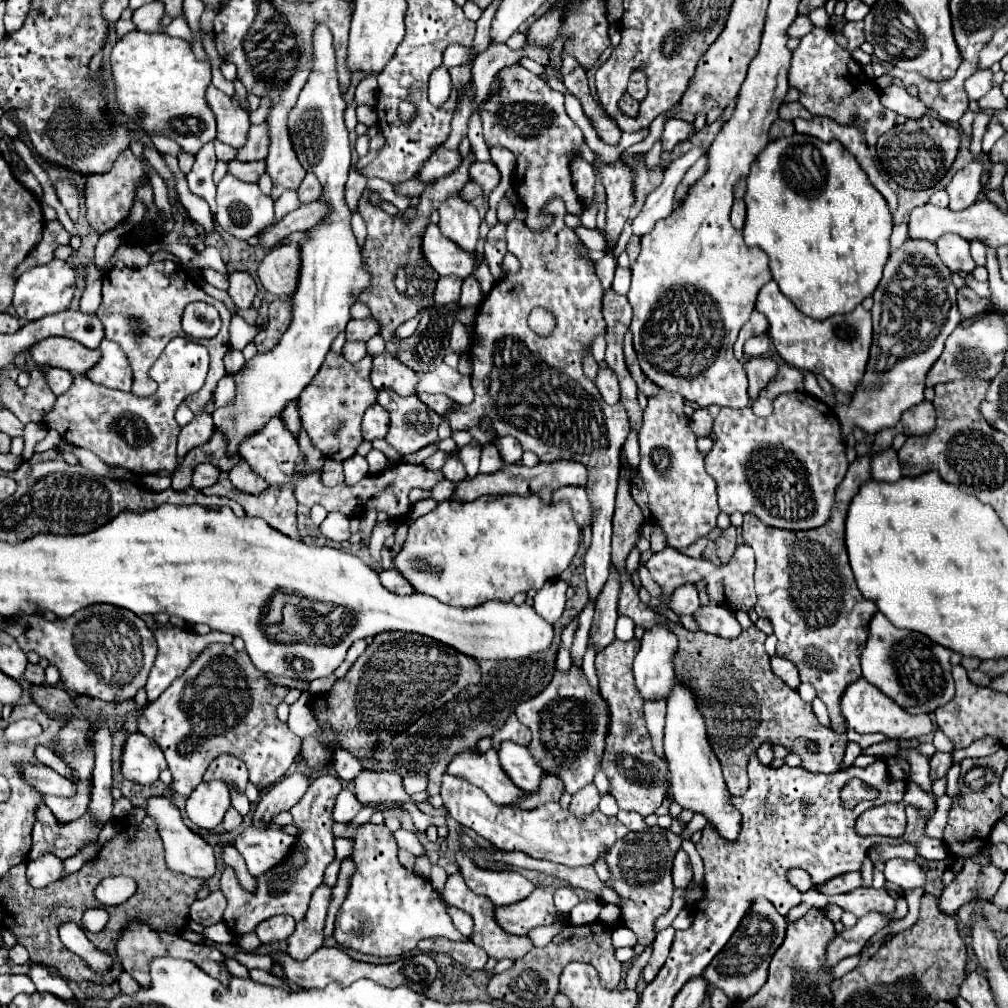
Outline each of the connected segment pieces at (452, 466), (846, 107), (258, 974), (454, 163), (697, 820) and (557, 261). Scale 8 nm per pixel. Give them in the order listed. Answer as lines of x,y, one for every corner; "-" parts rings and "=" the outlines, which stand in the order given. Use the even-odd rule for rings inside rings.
455,452
445,460
441,472
443,472
443,476
445,476
447,480
451,480
453,484
457,484
457,482
461,482
461,480
465,478
465,468
463,468
463,464
455,458
=
847,22
843,34
849,40
847,48
837,46
835,34
829,34
823,28
813,28
807,36
803,36
799,46
793,50
789,86
799,90
799,104
805,106
813,116
827,116
837,124
863,128
867,144
875,146
877,138
895,126
897,114
881,106
879,90
869,82
861,66
849,54
849,50
855,50
865,42
864,22
=
251,969
249,970
249,976
259,983
270,985
272,987
280,987
286,991
291,991
291,988
286,985
281,979
273,976
267,971
261,969
=
439,146
437,152
433,152
433,156
429,156
429,160
423,164
417,178
421,182
429,184
429,182
435,182
437,178
453,172
459,164
461,164
461,154
457,150
447,150
443,146
=
694,814
691,821
687,824
686,829
682,833
682,839
691,838
691,836
697,832
702,831
702,829
707,824
706,818
702,814
=
560,198
557,200
557,210
553,224
543,232
533,232
523,222
513,220
507,226
507,246
509,252
515,254
521,262
521,270
505,280
497,282
489,296
477,310
475,326
473,326
473,344
469,350
471,364
473,364
473,390
475,400
469,406
451,408
445,418
451,430
469,430
479,426
483,418
491,418
493,432
501,436
513,436
521,442
523,450
531,450
539,456
541,462
553,462
561,458
583,462
591,474
591,488
587,488
589,502
593,506
593,542
589,552
585,554
585,578
587,578
587,592
589,600
595,602
599,592
603,590
609,568
611,568
611,520
615,510
615,492
621,468
621,448
629,434
629,416
625,408
615,408
605,404
597,386
583,374
581,356
587,346
591,346
597,334
605,332
605,320
601,316
601,298
603,288
599,278
595,276
593,262
581,258
577,254
577,246
581,240
575,236
571,228
565,226
564,217
567,213
565,205
-
533,308
547,308
555,314
557,326
551,336
541,338
531,334
527,326
527,314

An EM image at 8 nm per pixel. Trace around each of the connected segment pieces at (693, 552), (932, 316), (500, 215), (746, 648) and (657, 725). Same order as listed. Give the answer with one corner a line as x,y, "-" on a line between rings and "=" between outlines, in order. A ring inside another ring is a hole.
702,537
686,549
680,550
681,553
686,554
692,558
700,558
708,543
707,537
=
907,238
901,248
891,252
891,256
885,264
883,278
873,294
873,300
875,300
875,304
871,308
873,346
871,346
871,356
869,356
869,364
867,364
863,382
857,388
857,392
853,394
849,406
833,408
837,414
837,420
841,424
843,440
847,438
847,434
851,434
855,430
855,424
861,424
861,430
867,434
877,434
883,428
895,426
905,410
923,402
925,376
927,376
929,368
937,362
937,358
941,356
945,338
963,320
963,316
957,308
955,296
957,296
957,288
951,282
951,270
941,262
935,244
929,244
929,240
=
503,198
503,200
497,204
497,220
499,220
499,222
509,222
509,220
513,220
513,216
515,216
513,204
=
671,620
665,626
679,638
677,656
673,658
675,676
695,694
699,712
705,718
709,744
721,762
731,796
741,796
747,790
747,760
763,742
793,748
809,772
829,774
839,770
848,743
846,734
833,734
829,728
813,726
819,722
811,704
803,702
797,690
773,674
769,654
763,648
767,636
759,628
751,626
729,640
705,632
689,632
-
807,742
815,742
817,752
809,752
=
651,700
645,702
645,720
647,720
647,728
651,732
653,738
653,748
657,750
659,756
663,756
665,760
665,752
663,752
663,726
665,726
665,700

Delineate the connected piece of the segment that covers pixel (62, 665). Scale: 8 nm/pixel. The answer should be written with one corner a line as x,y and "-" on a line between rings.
93,604
69,618
57,618
53,622
43,620
43,614
11,616
3,620
1,630
17,638
25,652
33,650
57,666
67,690
107,702
135,698
145,686
157,654
157,642
145,622
113,604

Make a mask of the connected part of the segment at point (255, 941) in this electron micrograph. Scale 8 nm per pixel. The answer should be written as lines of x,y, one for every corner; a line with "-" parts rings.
245,934
245,936
237,938
237,944
241,946
243,952
253,952
255,948
261,946
261,942
259,942
259,938
255,934

